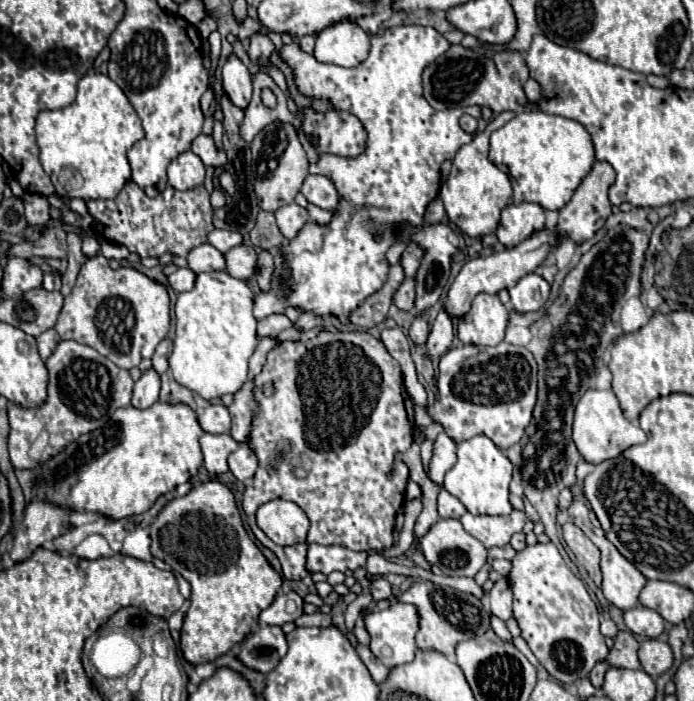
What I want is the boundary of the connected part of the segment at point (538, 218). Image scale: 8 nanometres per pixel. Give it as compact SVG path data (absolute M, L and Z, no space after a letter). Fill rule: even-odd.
M537 203L507 205L501 211L495 235L505 247L515 247L533 231L545 227L545 211Z

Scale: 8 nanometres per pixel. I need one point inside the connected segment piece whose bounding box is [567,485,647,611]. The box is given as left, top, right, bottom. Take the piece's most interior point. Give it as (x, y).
(622, 582)

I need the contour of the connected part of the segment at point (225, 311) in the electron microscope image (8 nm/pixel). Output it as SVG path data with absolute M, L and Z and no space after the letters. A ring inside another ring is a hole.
M225 271L199 273L193 291L179 293L175 303L175 317L177 317L175 349L173 349L173 355L169 357L169 367L179 385L211 401L211 399L223 397L225 393L235 393L241 387L241 383L247 381L247 361L259 343L257 319L253 315L253 297L255 295L245 281L233 279Z

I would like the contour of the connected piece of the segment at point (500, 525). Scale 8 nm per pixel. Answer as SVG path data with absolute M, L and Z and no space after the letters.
M513 509L509 515L503 515L503 517L465 513L459 521L469 535L473 535L481 543L485 543L485 547L489 549L489 547L507 545L513 533L523 531L527 517L523 511Z

